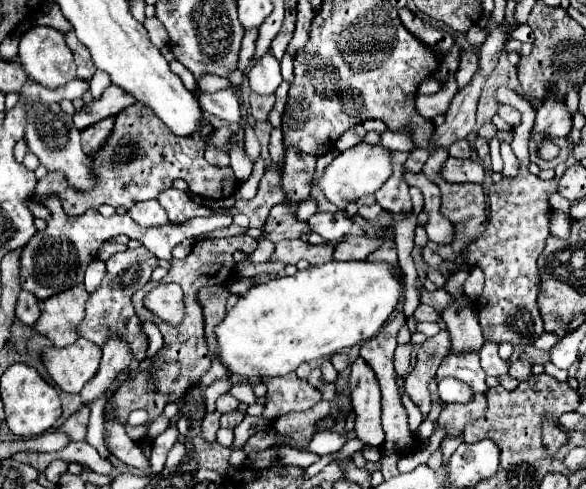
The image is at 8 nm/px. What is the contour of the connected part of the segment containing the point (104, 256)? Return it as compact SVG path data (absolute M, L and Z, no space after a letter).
M106 241L103 243L103 245L101 245L101 249L99 249L99 255L97 255L97 258L101 259L101 261L107 261L111 255L115 255L115 253L119 253L119 251L126 251L127 249L127 245Z

